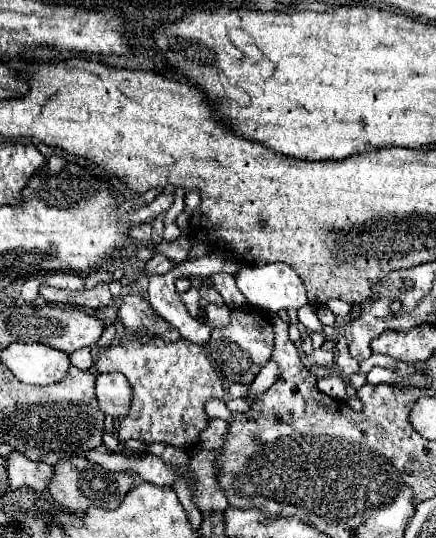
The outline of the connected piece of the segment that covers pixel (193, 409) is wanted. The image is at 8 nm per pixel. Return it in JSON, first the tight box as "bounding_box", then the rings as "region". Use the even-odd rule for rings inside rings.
{"bounding_box":[94,339,226,449],"region":[[[132,339],[126,345],[110,345],[96,353],[94,359],[94,371],[96,373],[110,373],[118,371],[122,373],[130,387],[132,387],[132,405],[126,417],[118,421],[118,439],[140,439],[144,443],[168,443],[178,449],[192,447],[200,441],[200,433],[208,427],[212,417],[204,411],[206,401],[210,399],[224,399],[226,389],[222,385],[222,377],[214,371],[212,361],[208,359],[208,353],[202,345],[190,343],[190,341],[178,341],[178,343],[166,343],[164,339]]]}

